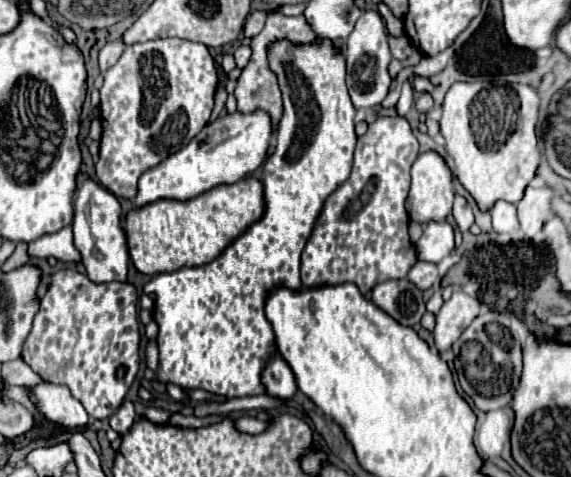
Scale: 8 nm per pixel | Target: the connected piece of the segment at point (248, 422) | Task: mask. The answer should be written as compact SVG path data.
M239 417L233 421L233 425L237 431L243 431L243 433L261 433L267 427L265 421L259 421L255 417Z

